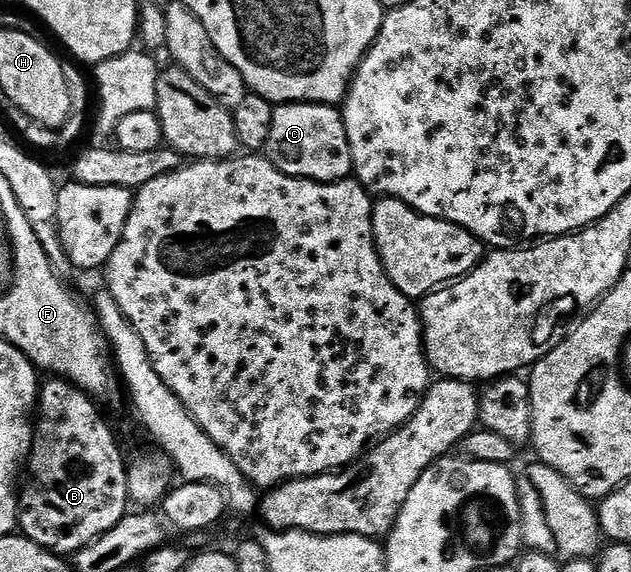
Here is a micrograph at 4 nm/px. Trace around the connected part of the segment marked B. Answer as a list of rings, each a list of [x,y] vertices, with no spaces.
[[[56,376],[42,381],[37,395],[35,425],[33,428],[33,451],[27,463],[29,483],[19,490],[17,520],[20,533],[35,540],[43,548],[62,556],[72,556],[103,536],[119,520],[123,520],[130,509],[129,466],[121,455],[121,446],[113,435],[107,419],[101,415],[96,401],[66,378]]]

